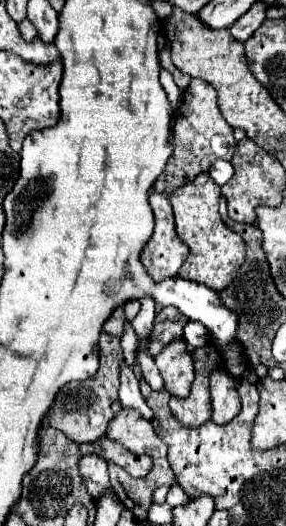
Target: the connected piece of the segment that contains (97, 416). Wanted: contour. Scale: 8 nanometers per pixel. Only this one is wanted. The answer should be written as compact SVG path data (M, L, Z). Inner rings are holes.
M101 333L99 339L101 347L101 365L95 377L81 381L81 383L69 383L57 393L57 401L53 405L53 413L47 417L47 425L63 431L71 441L75 443L87 443L87 441L97 441L103 437L109 421L113 419L111 413L111 403L117 399L119 391L119 373L121 373L121 361L123 361L123 349L121 341L109 333Z

